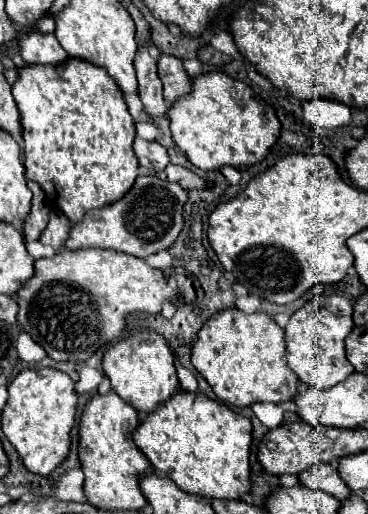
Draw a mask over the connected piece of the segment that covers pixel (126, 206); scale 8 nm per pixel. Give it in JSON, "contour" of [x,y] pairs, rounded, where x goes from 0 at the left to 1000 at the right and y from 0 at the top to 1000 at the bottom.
{"contour":[[[375,342],[364,362],[326,389],[304,393],[299,401],[234,412],[223,432],[196,436],[174,482],[223,486],[266,479],[342,490],[370,502],[397,502],[429,486],[451,486],[495,447],[505,385],[511,377],[489,358],[446,354],[424,342]]]}

